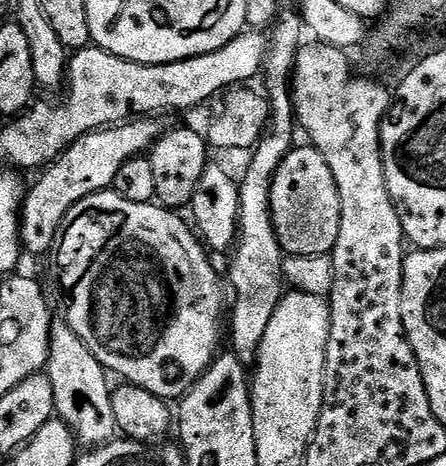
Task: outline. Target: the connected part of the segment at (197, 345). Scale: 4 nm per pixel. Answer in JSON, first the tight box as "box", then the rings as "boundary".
{"box":[53,191,229,399],"boundary":[[[104,191],[94,193],[81,203],[77,203],[68,211],[59,226],[59,238],[53,249],[53,258],[55,265],[59,268],[59,285],[67,292],[67,316],[66,322],[78,334],[84,345],[93,353],[97,360],[107,371],[117,376],[123,377],[124,382],[140,385],[145,391],[149,391],[155,397],[164,399],[182,398],[184,393],[199,382],[199,377],[211,366],[217,354],[220,352],[219,336],[225,333],[225,317],[223,321],[223,304],[228,304],[229,297],[225,292],[225,281],[219,278],[219,273],[215,270],[215,265],[211,262],[212,254],[209,252],[206,244],[197,236],[196,230],[190,224],[187,225],[178,217],[178,212],[170,208],[164,208],[159,203],[146,205],[145,203],[133,203],[125,199],[119,193],[114,191]]]}

